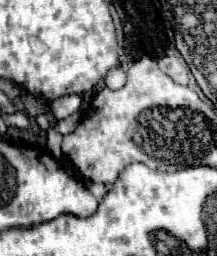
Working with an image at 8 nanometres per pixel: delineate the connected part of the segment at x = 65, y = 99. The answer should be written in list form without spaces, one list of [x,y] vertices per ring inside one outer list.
[[[66,95],[51,102],[51,112],[57,120],[61,120],[61,118],[67,118],[69,114],[77,112],[81,103],[82,97],[80,95]]]

